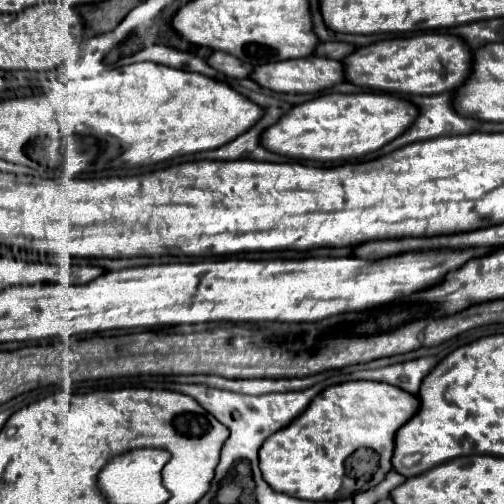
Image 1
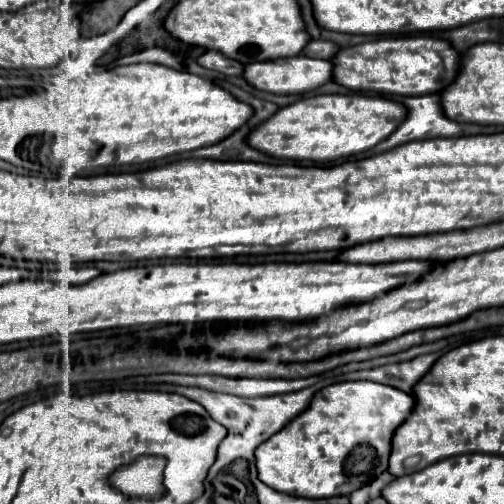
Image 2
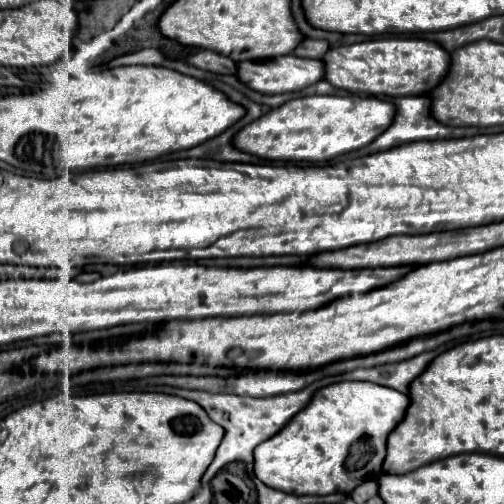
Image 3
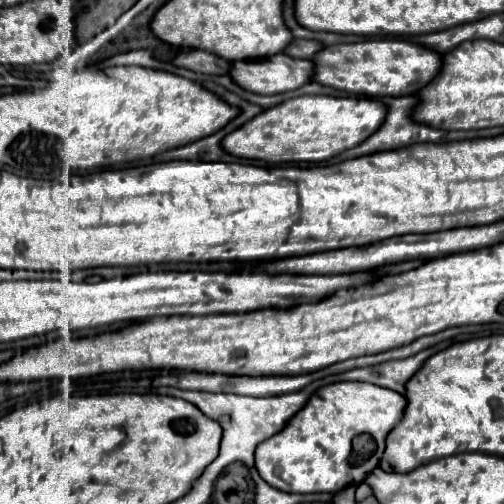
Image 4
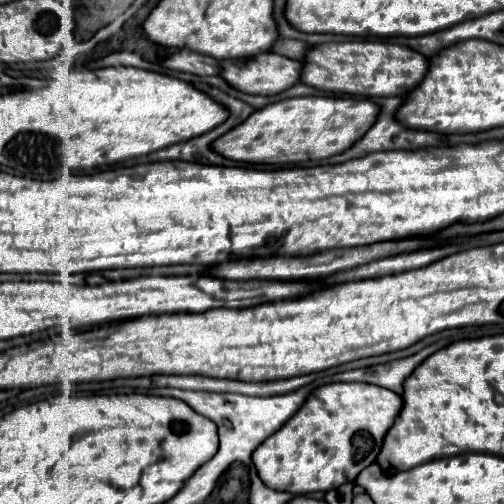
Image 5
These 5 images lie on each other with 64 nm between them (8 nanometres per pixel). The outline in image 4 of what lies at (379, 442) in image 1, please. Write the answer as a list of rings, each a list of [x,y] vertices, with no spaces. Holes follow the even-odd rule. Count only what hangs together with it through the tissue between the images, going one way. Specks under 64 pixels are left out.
[[[368,382],[328,384],[320,388],[296,416],[292,416],[282,432],[258,444],[254,454],[256,470],[270,486],[294,494],[340,492],[346,486],[358,486],[378,466],[384,454],[384,440],[388,432],[402,420],[404,408],[406,398],[398,392],[392,392],[390,388],[380,388]]]

